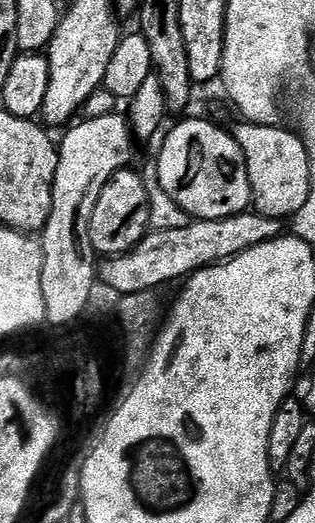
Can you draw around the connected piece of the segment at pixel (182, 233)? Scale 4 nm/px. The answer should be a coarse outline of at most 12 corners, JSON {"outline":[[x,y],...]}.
{"outline":[[245,213],[149,230],[105,258],[117,296],[163,288],[282,234]]}

